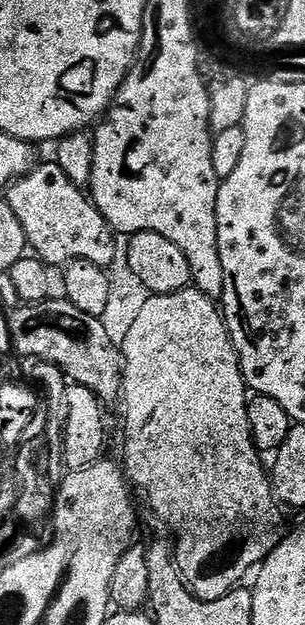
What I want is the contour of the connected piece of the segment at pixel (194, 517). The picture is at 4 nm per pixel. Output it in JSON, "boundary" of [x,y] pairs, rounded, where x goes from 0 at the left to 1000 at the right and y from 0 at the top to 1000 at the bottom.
{"boundary":[[[616,461],[607,464],[584,464],[564,470],[515,470],[485,475],[475,493],[462,493],[462,499],[449,504],[449,512],[436,512],[436,525],[423,525],[423,531],[410,538],[410,544],[397,550],[397,578],[403,581],[403,622],[397,626],[400,642],[416,642],[416,683],[403,688],[403,746],[416,750],[416,758],[430,765],[446,765],[456,771],[482,771],[482,790],[508,803],[534,803],[534,814],[528,824],[534,832],[548,835],[551,845],[561,848],[570,870],[574,870],[574,896],[587,901],[587,915],[603,931],[613,933],[616,944],[630,946],[643,957],[666,957],[682,963],[685,960],[711,960],[725,954],[738,954],[748,947],[774,942],[787,936],[784,931],[810,917],[820,920],[859,901],[862,894],[875,891],[882,883],[895,883],[895,877],[908,877],[918,864],[918,856],[905,854],[862,854],[875,848],[875,834],[889,829],[889,821],[898,819],[902,810],[908,811],[908,798],[892,789],[889,766],[882,763],[879,747],[859,746],[849,741],[856,723],[836,714],[836,706],[823,696],[816,685],[816,659],[810,658],[810,645],[816,642],[816,626],[810,622],[810,610],[797,606],[797,590],[784,581],[784,566],[770,560],[770,554],[757,549],[757,534],[744,528],[744,514],[731,509],[728,494],[711,488],[708,478],[672,474],[656,464]]]}

